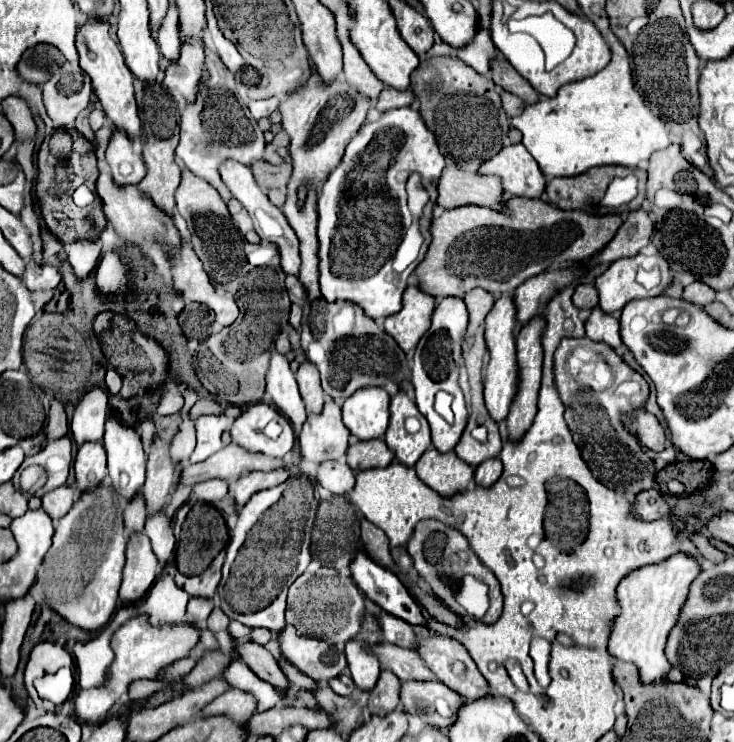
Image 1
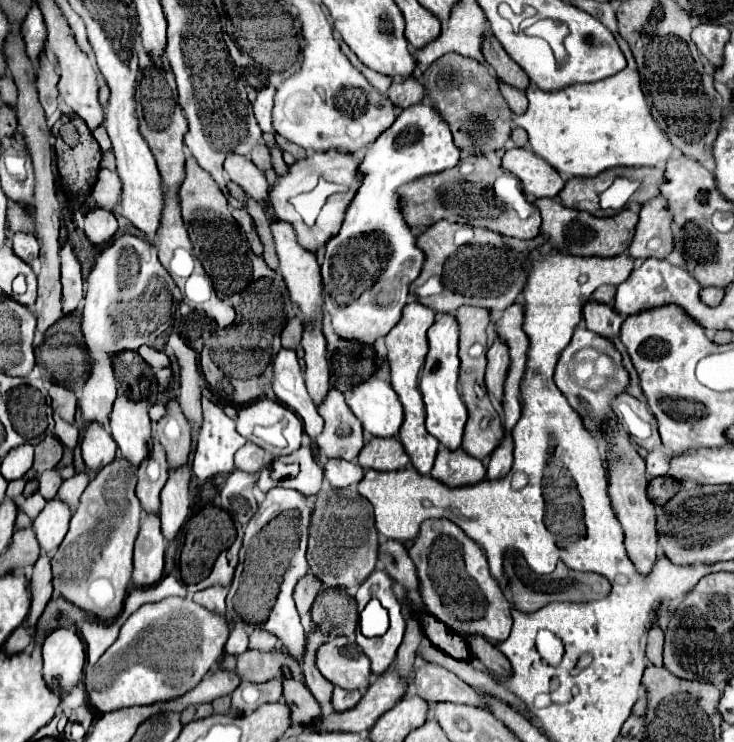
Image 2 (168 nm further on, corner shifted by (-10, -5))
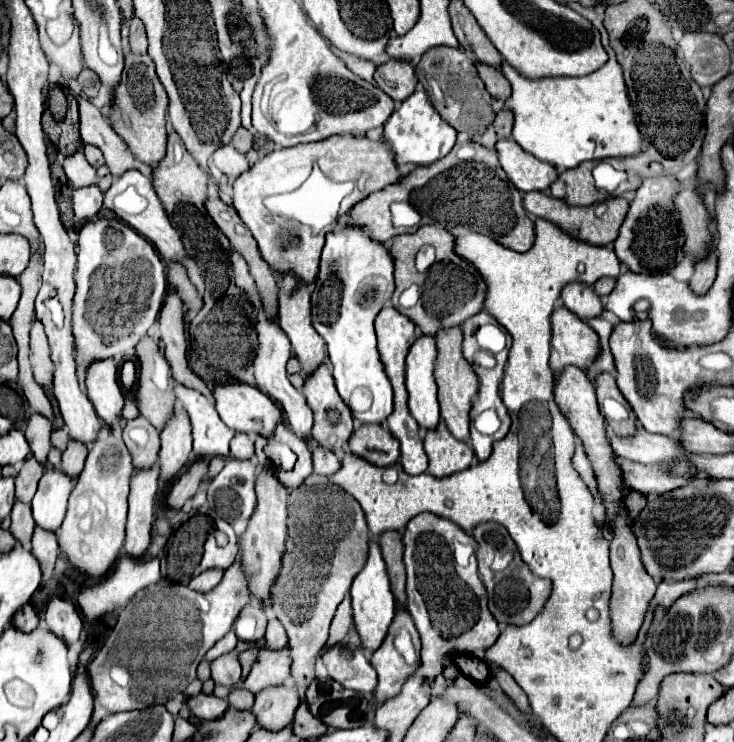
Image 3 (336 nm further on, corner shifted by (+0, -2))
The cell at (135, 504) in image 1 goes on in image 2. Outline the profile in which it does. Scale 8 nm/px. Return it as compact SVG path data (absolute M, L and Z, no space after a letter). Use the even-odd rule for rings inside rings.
M154 441L150 457L138 467L138 485L136 485L136 495L138 495L146 515L156 515L158 513L158 509L160 509L158 495L160 495L166 479L168 479L166 453Z

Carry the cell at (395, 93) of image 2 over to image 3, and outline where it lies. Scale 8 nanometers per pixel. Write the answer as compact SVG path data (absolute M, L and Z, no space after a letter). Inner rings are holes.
M388 60L384 64L378 66L376 70L376 84L394 100L394 102L402 102L406 100L414 90L416 90L416 74L414 74L414 66L410 60ZM388 82L394 82L396 88L388 86Z

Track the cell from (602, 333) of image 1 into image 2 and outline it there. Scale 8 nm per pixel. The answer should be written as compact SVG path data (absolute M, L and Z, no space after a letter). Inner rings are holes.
M590 301L584 305L584 321L586 321L586 327L596 335L612 339L620 335L620 327L624 319L610 305Z

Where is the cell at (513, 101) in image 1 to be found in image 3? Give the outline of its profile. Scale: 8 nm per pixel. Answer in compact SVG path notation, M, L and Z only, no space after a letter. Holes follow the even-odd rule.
M476 62L476 68L478 68L478 76L482 78L486 90L490 92L492 98L496 100L508 100L510 96L510 84L508 80L504 78L504 74L498 70L498 68L492 68L488 64L482 64L482 62Z

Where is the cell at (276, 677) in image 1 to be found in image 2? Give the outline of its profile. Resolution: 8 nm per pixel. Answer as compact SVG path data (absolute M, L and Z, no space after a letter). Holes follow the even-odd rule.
M284 677L282 679L282 697L286 705L290 707L290 717L294 725L308 725L320 715L320 707L316 699L310 695L306 685L294 677Z

